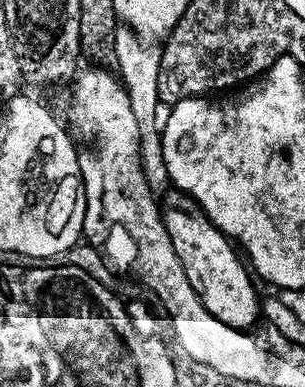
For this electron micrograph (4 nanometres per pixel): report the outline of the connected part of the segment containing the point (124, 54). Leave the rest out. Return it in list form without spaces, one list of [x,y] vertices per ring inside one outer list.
[[[127,25],[117,26],[115,31],[115,68],[118,67],[119,80],[123,85],[131,113],[138,122],[140,163],[143,165],[143,175],[146,177],[147,187],[154,195],[165,194],[170,187],[168,170],[162,153],[161,141],[163,136],[158,130],[160,116],[159,95],[157,93],[158,73],[161,69],[161,53],[163,48],[157,44],[146,44],[131,27]]]

